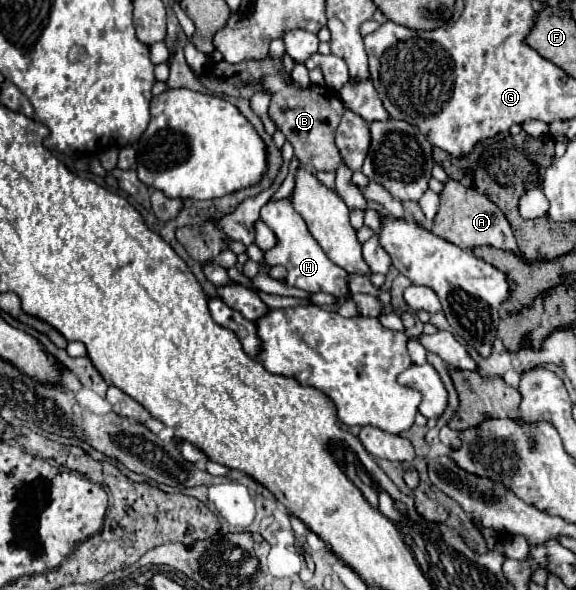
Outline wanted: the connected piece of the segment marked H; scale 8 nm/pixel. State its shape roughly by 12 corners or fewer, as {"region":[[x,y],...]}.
{"region":[[289,198],[261,220],[279,236],[267,266],[287,286],[349,296],[347,272],[329,260]]}

